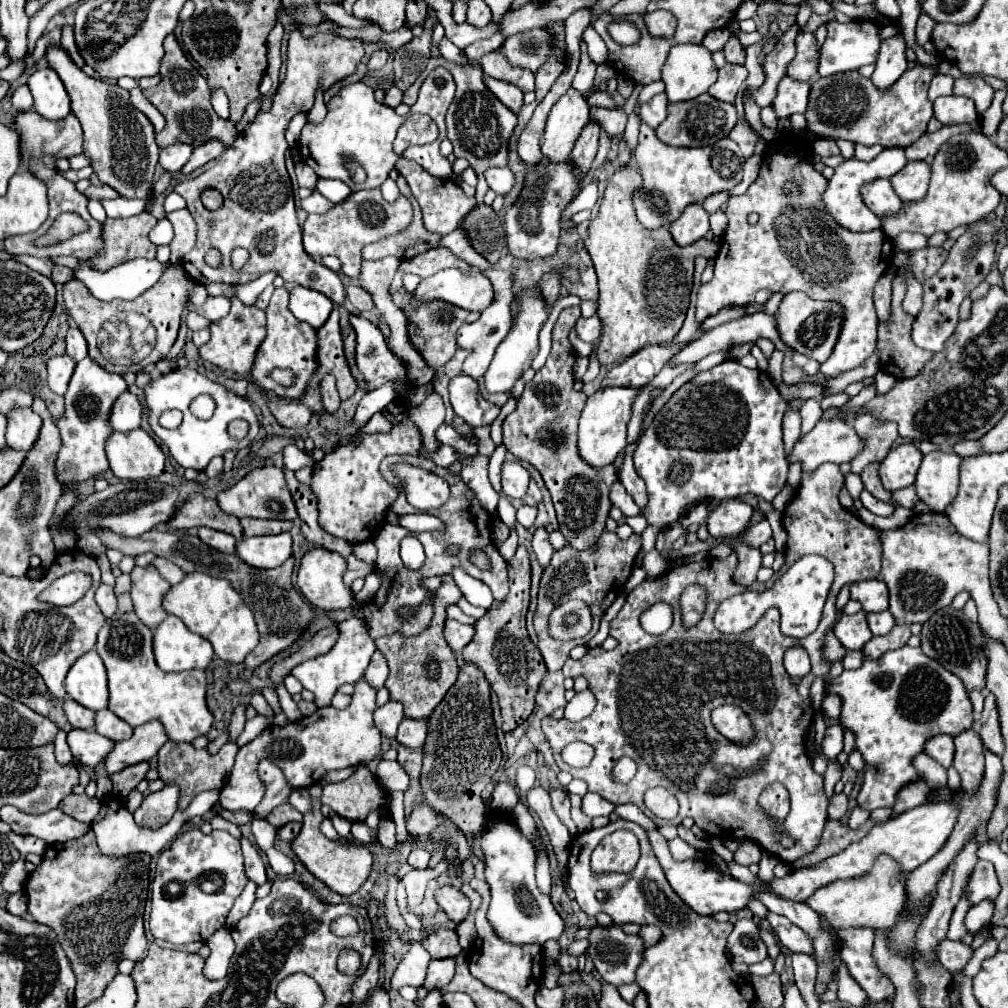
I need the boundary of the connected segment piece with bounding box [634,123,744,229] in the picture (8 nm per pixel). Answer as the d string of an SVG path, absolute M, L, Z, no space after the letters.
M646 123L640 125L636 161L642 173L642 191L634 199L638 221L646 229L670 225L690 203L702 203L708 195L730 191L742 181L744 159L732 139L720 139L710 147L670 147L656 137Z

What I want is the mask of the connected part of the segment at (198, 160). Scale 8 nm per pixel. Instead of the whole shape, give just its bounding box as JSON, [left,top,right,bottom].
[182,139,224,175]

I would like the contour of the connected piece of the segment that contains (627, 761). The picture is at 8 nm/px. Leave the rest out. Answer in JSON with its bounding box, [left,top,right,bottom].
[612,757,636,784]

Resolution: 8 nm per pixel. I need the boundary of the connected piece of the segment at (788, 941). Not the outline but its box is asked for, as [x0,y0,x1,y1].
[766,913,816,959]

